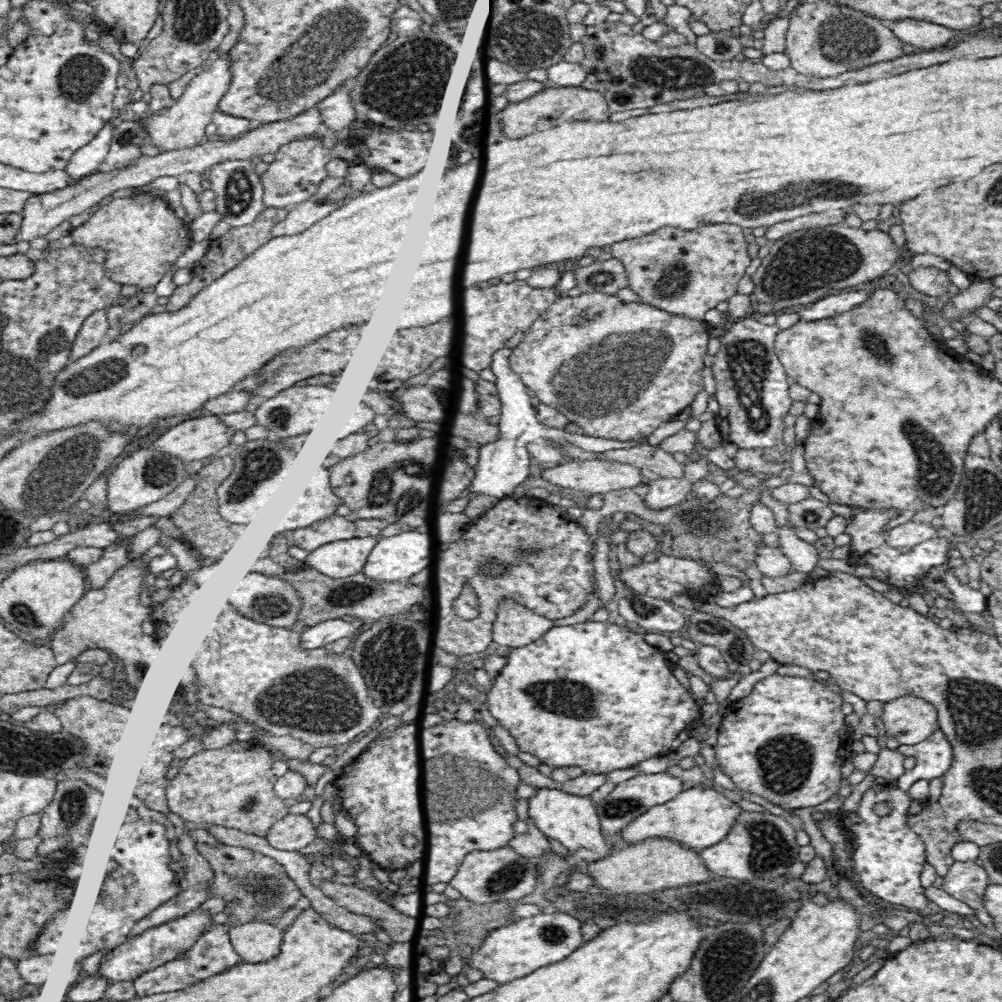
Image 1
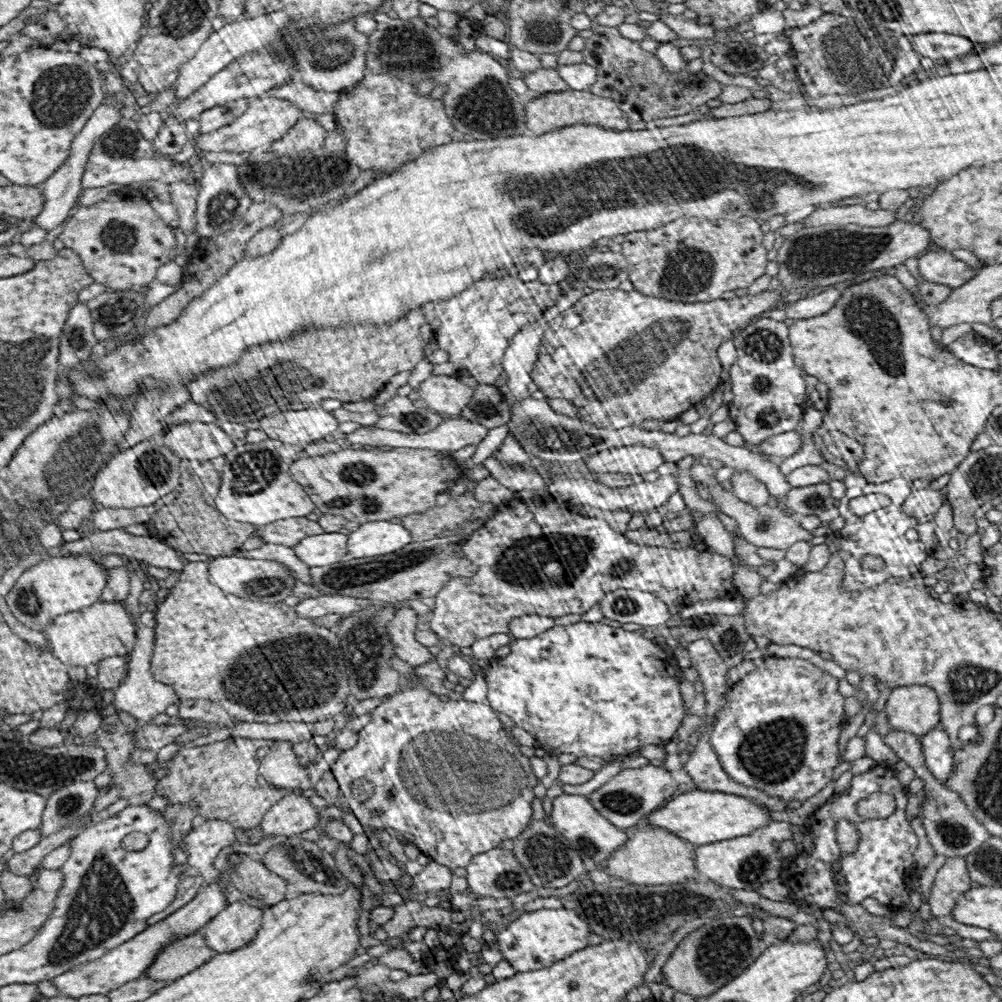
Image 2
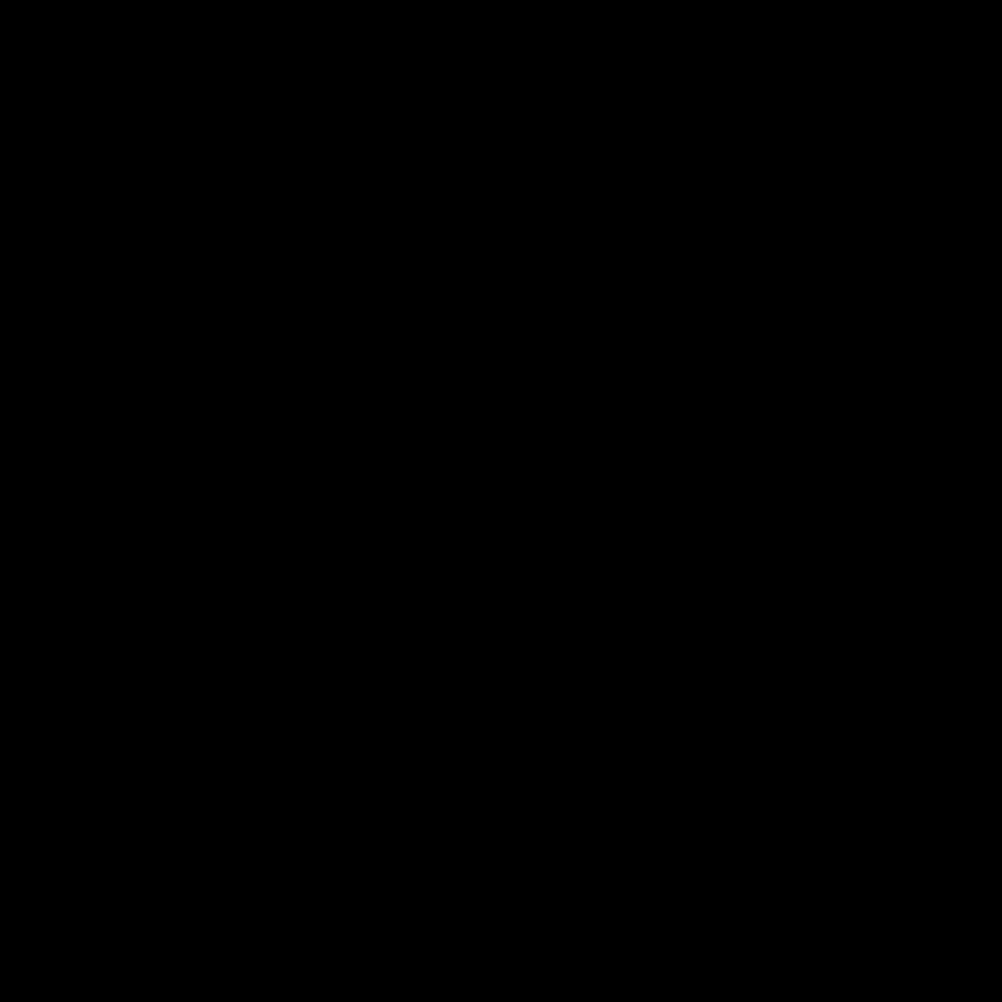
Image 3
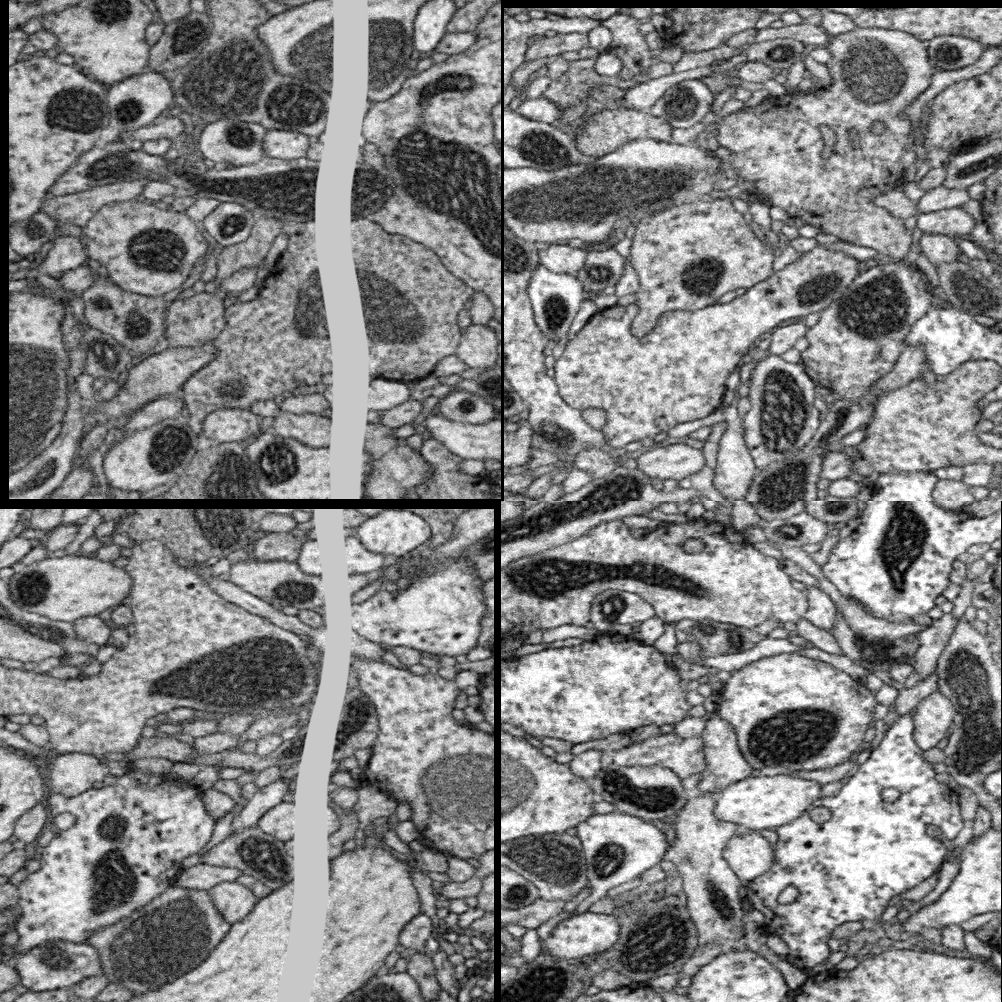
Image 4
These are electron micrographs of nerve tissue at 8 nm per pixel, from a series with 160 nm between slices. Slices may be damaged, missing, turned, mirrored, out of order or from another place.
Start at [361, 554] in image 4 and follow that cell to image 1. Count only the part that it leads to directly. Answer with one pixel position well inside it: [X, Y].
[343, 559]

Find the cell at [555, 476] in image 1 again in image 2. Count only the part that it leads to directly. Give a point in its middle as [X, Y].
[631, 460]

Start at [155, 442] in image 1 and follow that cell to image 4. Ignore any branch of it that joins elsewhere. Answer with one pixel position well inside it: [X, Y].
[223, 426]

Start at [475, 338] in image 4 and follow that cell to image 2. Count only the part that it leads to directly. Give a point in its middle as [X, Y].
[444, 396]

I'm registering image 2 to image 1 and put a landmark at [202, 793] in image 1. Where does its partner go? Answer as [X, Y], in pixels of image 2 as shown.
[179, 793]

